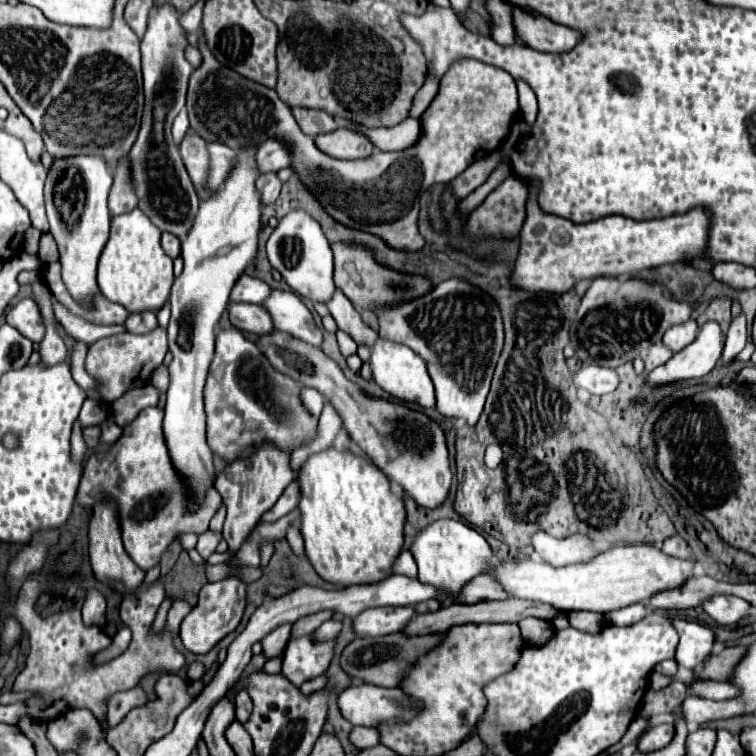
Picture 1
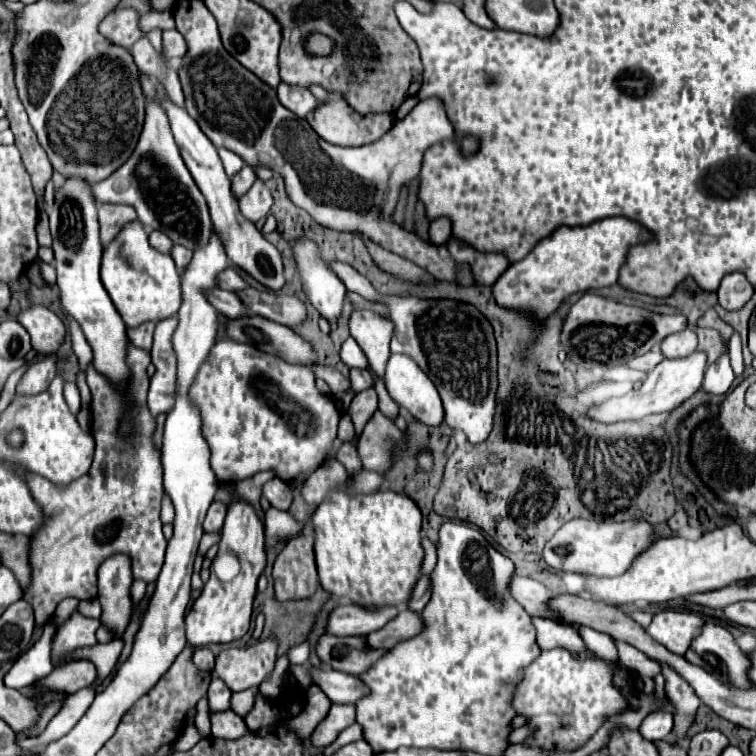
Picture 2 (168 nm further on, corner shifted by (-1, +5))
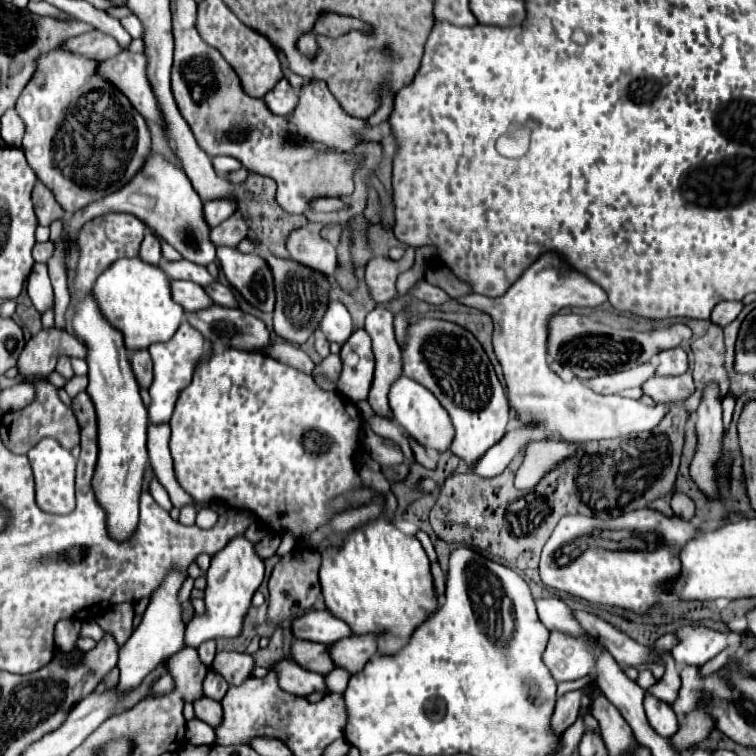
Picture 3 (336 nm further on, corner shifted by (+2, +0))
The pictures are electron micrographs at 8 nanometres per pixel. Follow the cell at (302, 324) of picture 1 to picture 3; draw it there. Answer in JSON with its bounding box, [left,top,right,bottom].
[205,284,239,308]

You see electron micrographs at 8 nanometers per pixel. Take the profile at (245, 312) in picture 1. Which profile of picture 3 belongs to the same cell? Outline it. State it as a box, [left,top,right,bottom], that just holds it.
[173,280,213,312]

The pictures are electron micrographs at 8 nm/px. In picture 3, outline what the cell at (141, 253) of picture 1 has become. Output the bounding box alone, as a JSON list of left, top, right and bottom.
[93,258,183,350]

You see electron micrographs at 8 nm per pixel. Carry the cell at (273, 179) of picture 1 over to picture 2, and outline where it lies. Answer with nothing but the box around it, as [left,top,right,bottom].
[238,179,272,223]

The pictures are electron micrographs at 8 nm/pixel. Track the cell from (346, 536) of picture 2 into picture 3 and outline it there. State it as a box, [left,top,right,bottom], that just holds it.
[319,516,437,654]

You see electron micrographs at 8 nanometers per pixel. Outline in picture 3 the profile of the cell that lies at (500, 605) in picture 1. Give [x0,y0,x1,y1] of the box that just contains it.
[331,634,379,672]

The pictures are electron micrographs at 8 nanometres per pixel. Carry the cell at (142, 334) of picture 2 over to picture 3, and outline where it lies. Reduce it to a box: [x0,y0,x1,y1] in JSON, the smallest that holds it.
[131,350,153,388]

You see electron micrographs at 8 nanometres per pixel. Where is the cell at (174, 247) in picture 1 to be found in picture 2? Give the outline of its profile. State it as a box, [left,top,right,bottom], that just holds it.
[150,231,172,253]

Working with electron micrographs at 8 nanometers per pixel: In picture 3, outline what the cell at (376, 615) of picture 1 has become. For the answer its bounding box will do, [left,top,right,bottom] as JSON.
[293,610,355,646]

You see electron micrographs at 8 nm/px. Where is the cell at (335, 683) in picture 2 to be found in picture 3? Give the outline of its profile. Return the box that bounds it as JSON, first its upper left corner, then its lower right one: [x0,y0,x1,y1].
[275,660,329,696]

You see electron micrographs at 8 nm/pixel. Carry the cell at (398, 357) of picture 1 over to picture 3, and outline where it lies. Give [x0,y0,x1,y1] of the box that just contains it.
[389,376,453,450]

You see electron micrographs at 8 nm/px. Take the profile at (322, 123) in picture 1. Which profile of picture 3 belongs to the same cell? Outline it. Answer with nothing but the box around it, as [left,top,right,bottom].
[265,80,299,118]

